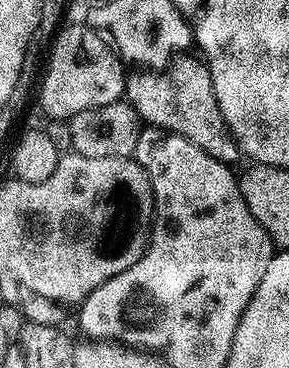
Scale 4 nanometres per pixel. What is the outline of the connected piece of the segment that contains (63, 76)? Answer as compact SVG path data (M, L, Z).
M86 23L60 28L56 32L51 45L51 58L46 58L47 74L42 74L43 86L39 89L39 105L51 119L70 119L81 111L89 111L93 107L105 107L105 103L113 103L124 96L127 88L128 74L123 73L124 62L109 44L108 38L97 29Z

